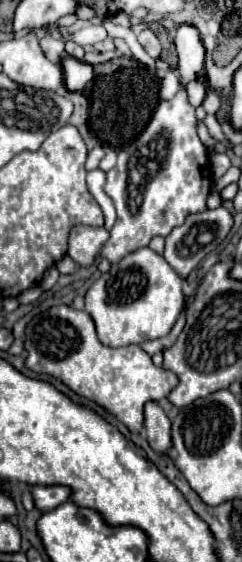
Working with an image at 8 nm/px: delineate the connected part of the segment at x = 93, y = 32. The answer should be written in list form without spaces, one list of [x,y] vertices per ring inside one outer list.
[[[86,24],[84,28],[80,28],[78,32],[74,32],[70,36],[70,40],[80,44],[80,46],[96,44],[96,42],[102,42],[104,38],[106,38],[106,30],[102,26],[96,26],[96,24]]]

